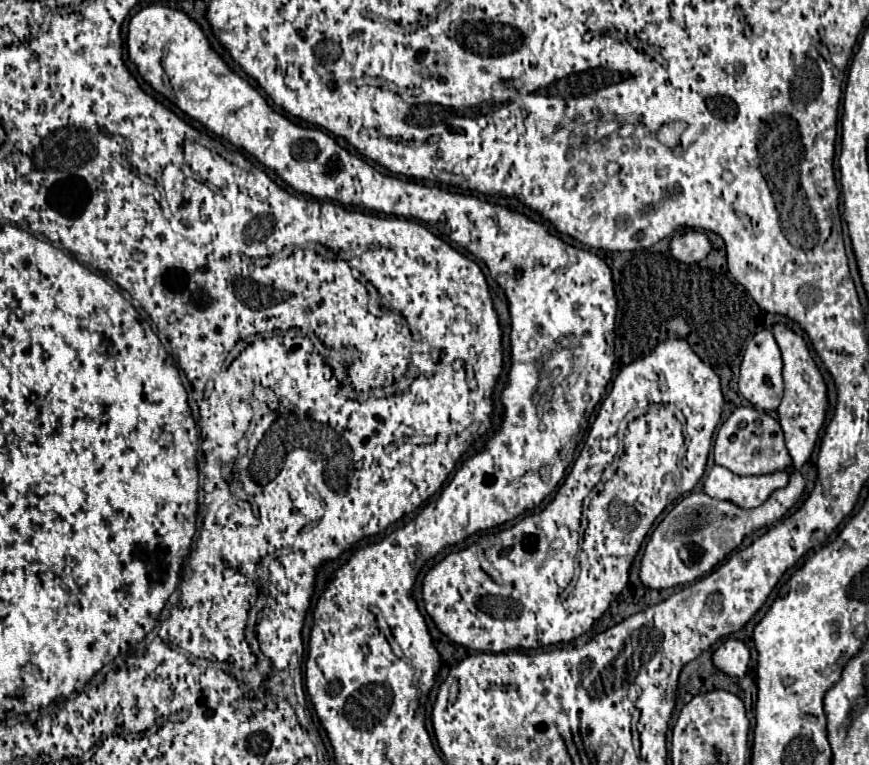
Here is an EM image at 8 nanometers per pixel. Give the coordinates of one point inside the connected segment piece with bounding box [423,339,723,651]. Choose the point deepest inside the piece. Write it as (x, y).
(648, 447)

